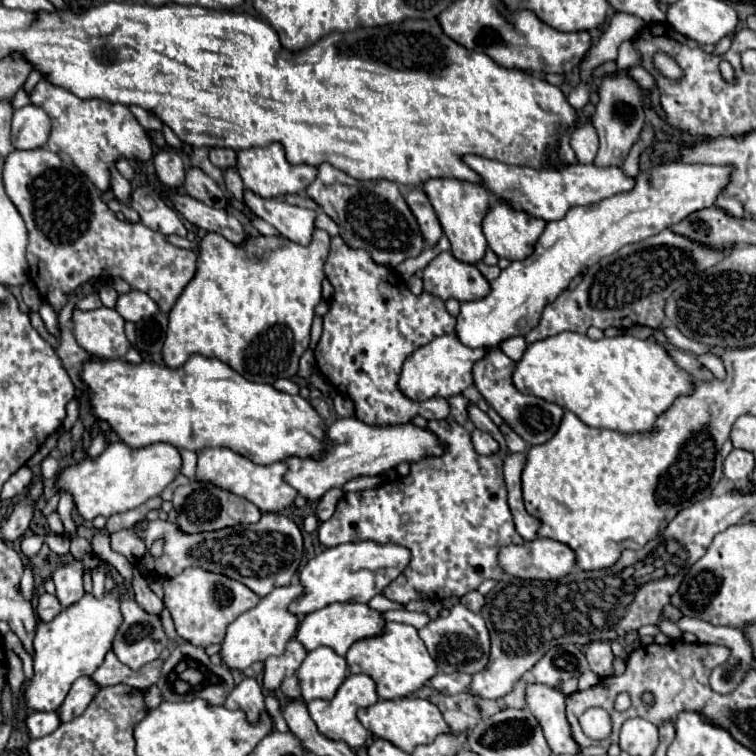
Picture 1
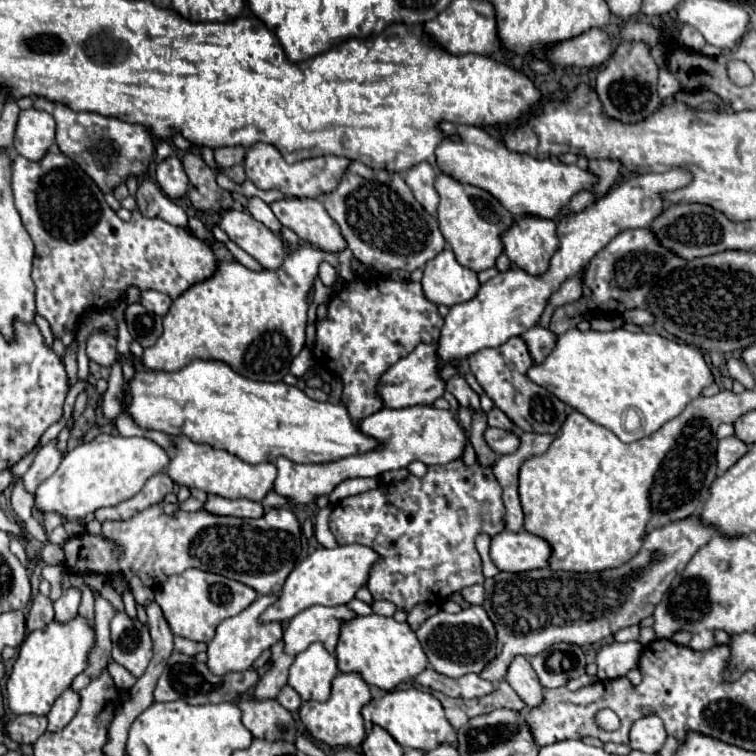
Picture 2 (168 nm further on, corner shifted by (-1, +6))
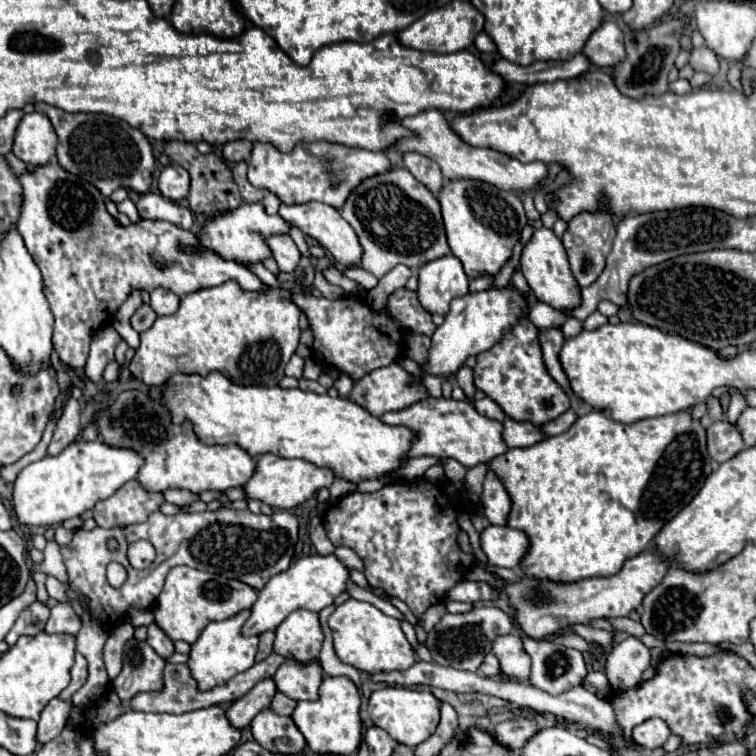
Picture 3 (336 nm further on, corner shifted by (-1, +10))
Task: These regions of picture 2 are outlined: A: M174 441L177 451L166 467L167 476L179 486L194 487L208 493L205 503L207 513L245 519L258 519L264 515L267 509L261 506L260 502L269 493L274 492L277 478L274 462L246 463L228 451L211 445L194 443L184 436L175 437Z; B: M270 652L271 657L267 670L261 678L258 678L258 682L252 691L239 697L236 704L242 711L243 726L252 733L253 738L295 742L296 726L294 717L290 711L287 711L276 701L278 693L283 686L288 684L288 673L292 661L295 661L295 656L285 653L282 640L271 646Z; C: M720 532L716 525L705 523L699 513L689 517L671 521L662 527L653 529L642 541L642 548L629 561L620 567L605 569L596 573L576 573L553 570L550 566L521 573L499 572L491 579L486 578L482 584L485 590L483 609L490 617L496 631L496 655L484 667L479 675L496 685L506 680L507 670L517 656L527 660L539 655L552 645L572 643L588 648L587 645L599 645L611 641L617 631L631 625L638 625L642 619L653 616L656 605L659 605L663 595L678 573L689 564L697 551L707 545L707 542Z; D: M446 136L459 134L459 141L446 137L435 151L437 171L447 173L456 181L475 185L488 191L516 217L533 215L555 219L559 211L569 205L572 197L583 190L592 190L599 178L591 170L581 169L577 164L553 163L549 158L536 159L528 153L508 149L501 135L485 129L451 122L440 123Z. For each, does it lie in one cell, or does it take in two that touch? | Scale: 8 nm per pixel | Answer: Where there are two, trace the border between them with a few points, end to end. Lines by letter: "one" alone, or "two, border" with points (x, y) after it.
A: two, border (208, 494), (213, 493), (229, 498), (243, 496), (259, 502)
B: two, border (252, 691), (256, 698), (275, 699)
C: one
D: one

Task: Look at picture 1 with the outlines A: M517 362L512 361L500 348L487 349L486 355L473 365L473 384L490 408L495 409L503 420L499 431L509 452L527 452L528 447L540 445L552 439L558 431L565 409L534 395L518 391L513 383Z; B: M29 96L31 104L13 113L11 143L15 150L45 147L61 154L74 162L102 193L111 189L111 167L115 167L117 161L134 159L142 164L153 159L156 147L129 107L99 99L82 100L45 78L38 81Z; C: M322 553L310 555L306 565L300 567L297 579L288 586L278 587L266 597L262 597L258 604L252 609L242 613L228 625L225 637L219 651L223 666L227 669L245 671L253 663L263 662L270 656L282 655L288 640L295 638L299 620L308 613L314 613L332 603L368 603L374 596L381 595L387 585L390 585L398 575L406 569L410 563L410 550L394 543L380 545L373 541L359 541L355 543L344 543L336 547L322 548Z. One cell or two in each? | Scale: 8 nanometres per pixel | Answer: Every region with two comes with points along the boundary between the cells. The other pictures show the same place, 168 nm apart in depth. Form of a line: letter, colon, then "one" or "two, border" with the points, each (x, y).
A: two, border (503, 422), (516, 433), (528, 446)
B: two, border (30, 104), (39, 106), (49, 118), (51, 128), (45, 146)
C: two, border (297, 578), (302, 592), (287, 609), (299, 619)

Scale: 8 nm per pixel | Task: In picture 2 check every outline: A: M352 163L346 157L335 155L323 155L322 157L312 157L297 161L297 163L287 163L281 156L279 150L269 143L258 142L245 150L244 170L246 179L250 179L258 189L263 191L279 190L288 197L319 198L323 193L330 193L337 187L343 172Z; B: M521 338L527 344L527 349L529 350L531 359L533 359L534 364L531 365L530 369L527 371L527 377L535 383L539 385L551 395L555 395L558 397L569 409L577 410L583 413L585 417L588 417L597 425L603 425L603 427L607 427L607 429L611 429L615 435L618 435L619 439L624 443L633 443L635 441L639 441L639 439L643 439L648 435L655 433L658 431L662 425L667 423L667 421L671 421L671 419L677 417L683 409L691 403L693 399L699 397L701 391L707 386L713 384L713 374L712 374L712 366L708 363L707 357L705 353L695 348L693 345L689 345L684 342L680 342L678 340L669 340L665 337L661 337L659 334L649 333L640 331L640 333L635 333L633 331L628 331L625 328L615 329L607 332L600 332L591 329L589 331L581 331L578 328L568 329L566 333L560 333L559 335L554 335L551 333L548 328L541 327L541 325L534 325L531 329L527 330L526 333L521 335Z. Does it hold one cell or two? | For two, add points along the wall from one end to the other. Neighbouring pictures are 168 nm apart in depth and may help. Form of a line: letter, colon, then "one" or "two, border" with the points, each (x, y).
A: one
B: two, border (556, 336), (552, 349), (540, 362), (534, 363)

